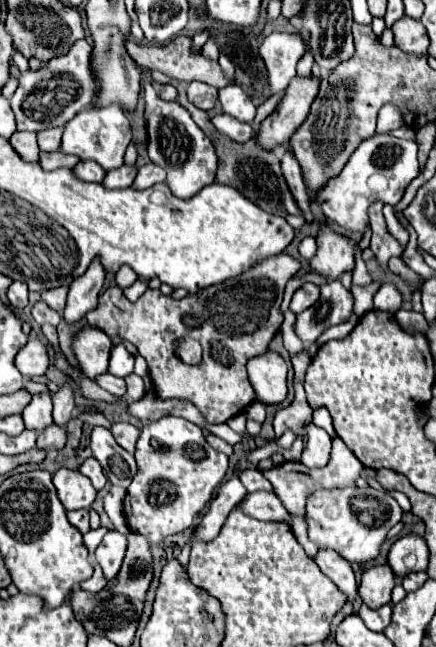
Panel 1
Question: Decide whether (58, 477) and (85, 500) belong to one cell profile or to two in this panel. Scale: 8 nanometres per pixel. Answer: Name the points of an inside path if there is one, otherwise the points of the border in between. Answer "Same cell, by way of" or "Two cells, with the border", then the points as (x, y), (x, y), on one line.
Same cell, by way of (66, 488), (74, 497), (82, 503)

